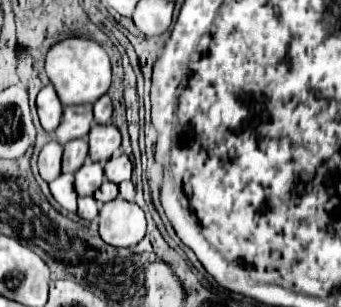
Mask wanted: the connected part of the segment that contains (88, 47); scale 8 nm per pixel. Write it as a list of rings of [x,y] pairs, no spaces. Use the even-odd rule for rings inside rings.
[[[67,38],[55,44],[45,60],[45,70],[55,86],[55,92],[63,106],[69,104],[93,104],[99,100],[111,86],[111,62],[107,52],[93,40]]]

